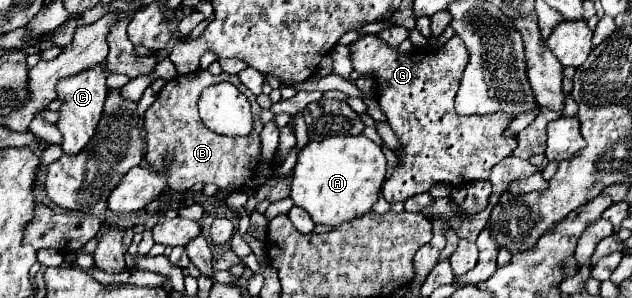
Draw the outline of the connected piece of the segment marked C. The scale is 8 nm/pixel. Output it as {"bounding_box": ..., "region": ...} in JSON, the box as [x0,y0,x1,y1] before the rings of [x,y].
{"bounding_box":[56,66,108,156],"region":[[[104,66],[90,68],[90,72],[80,72],[72,78],[64,78],[64,80],[60,80],[56,90],[58,90],[58,100],[62,100],[60,122],[58,122],[58,130],[64,136],[62,150],[64,150],[64,154],[74,156],[74,154],[80,154],[84,150],[84,146],[88,144],[88,140],[96,134],[96,126],[102,118],[104,100],[108,96]]]}

